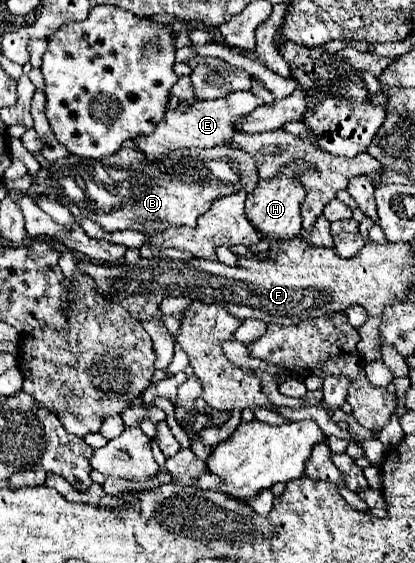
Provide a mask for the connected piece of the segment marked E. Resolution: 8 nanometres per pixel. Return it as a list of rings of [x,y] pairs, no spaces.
[[[234,92],[216,100],[196,100],[192,106],[188,102],[180,104],[176,110],[168,110],[164,120],[156,126],[156,130],[148,136],[136,136],[136,150],[144,154],[148,162],[156,160],[160,154],[176,148],[212,148],[228,142],[234,136],[234,122],[238,122],[244,114],[258,108],[262,100],[252,92]]]

